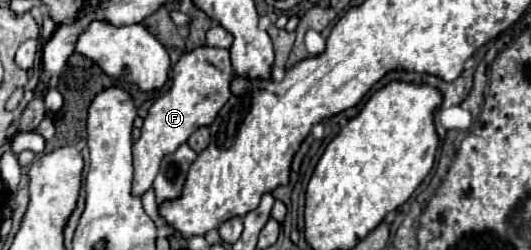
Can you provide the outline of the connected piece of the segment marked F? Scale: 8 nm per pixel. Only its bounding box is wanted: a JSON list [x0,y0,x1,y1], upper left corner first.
[133,46,235,196]

